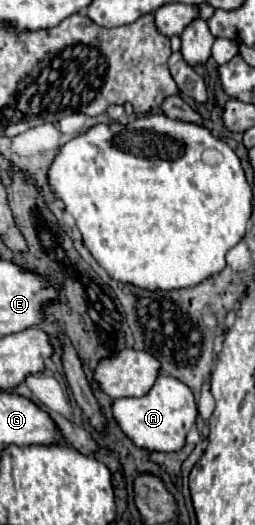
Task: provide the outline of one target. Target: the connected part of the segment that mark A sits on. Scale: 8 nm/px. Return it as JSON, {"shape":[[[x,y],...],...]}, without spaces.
{"shape":[[[163,376],[155,380],[155,386],[141,398],[117,398],[111,406],[113,418],[123,430],[123,434],[143,450],[157,452],[175,452],[185,444],[185,434],[195,426],[197,406],[193,392],[173,376]]]}

